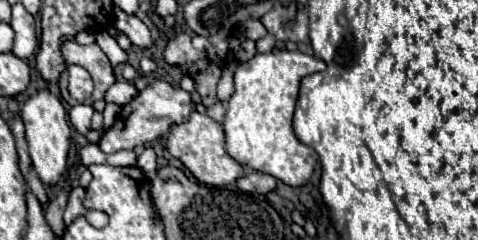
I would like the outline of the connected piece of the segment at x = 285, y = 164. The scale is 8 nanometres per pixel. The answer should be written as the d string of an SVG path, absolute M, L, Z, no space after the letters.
M274 50L266 54L256 54L252 60L240 64L234 74L236 90L228 100L224 116L226 152L242 166L272 174L284 184L306 184L320 160L314 148L302 144L296 138L292 130L292 116L302 78L322 72L324 68L326 64L322 60L302 54L300 50Z

